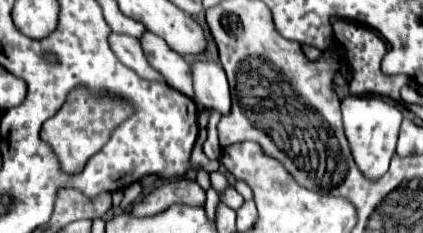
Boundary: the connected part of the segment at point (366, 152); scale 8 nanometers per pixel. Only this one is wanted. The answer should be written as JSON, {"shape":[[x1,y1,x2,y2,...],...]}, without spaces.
{"shape":[[346,97,342,101,342,123,358,169,368,181,378,181,388,172,392,155,395,154,402,113,382,97]]}

